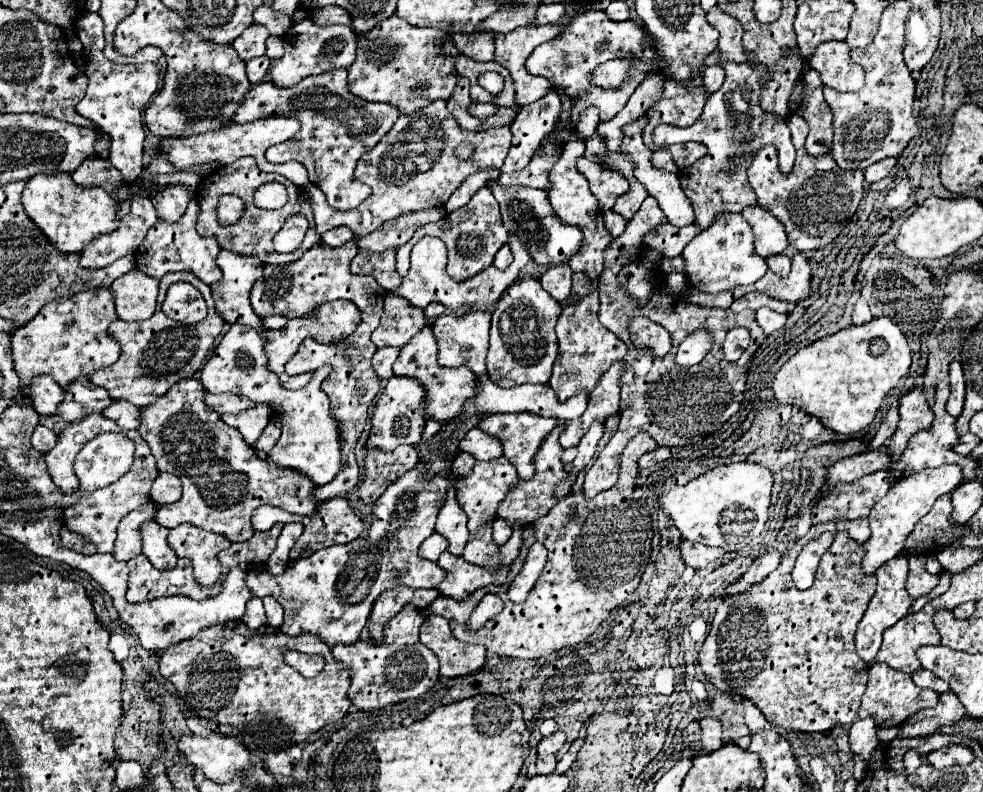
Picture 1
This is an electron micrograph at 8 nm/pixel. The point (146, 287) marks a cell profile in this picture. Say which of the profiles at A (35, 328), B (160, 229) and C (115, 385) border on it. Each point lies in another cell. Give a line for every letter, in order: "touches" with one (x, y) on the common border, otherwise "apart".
A: touches (113, 303)
B: touches (147, 274)
C: touches (151, 315)

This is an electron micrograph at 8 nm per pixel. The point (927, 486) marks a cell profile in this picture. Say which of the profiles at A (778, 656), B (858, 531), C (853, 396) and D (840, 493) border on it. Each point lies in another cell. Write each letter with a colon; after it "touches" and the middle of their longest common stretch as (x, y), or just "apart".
A: touches (862, 561)
B: touches (870, 530)
C: apart
D: touches (879, 500)

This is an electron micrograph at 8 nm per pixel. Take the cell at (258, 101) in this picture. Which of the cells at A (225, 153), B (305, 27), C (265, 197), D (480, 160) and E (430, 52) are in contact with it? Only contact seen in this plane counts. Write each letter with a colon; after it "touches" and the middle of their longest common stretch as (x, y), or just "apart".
A: touches (281, 142)
B: touches (305, 77)
C: apart
D: touches (355, 176)
E: touches (368, 100)

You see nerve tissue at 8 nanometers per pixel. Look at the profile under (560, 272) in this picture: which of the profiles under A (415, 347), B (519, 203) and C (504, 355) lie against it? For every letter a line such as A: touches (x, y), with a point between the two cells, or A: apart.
A: apart
B: touches (558, 264)
C: touches (549, 293)

